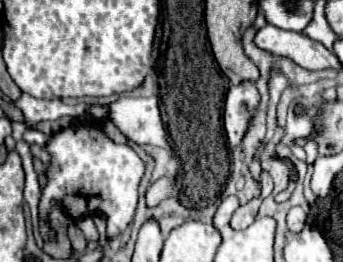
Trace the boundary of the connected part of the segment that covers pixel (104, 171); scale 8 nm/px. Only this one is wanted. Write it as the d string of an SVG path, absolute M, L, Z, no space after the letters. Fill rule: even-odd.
M73 124L53 134L51 142L45 148L53 156L53 164L51 168L47 168L49 180L39 202L43 238L51 236L51 230L47 226L51 204L61 204L71 218L101 214L107 218L107 236L115 238L117 234L121 234L133 220L137 208L137 186L145 172L143 160L127 144L111 142L97 124ZM79 204L85 204L85 208L79 210Z

